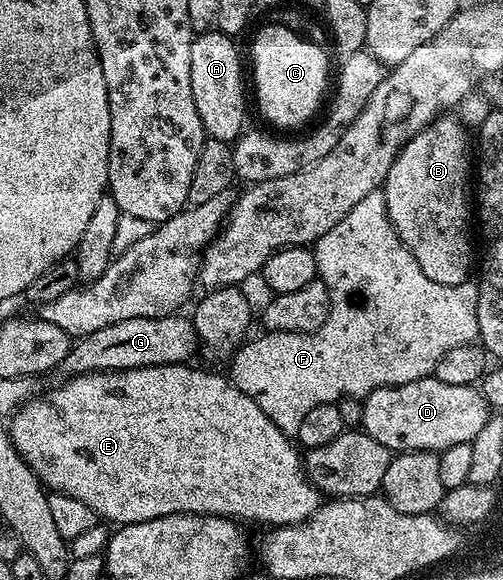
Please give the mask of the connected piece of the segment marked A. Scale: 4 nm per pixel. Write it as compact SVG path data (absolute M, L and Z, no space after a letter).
M207 30L205 32L199 32L194 37L192 42L192 98L196 102L196 114L200 114L200 122L204 126L207 137L212 140L224 140L227 142L233 142L242 135L244 129L247 127L246 124L246 92L248 96L248 88L242 85L242 56L238 53L235 37L225 36L223 32L217 30Z

